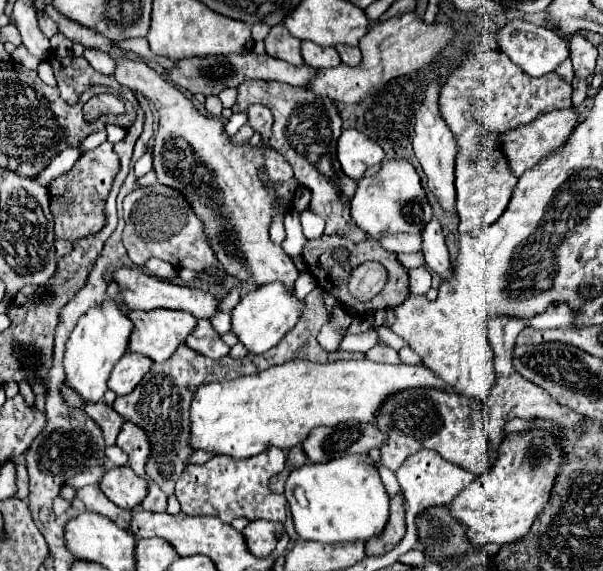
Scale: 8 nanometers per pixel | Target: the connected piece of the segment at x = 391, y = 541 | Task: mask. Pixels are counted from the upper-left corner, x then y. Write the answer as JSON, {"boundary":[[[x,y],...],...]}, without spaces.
{"boundary":[[[403,492],[391,496],[391,512],[387,528],[383,528],[383,536],[379,540],[369,540],[367,554],[383,554],[389,552],[395,544],[399,544],[403,532],[405,532],[405,508],[403,508]]]}

